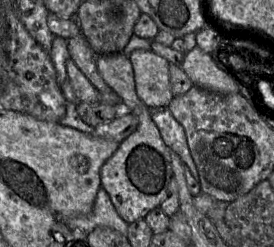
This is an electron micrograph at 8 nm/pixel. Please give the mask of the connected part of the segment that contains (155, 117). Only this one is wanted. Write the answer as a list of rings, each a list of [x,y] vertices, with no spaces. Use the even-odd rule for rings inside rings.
[[[167,108],[153,111],[151,118],[159,129],[165,144],[180,156],[182,162],[189,167],[194,178],[199,180],[197,168],[191,156],[183,126]]]

